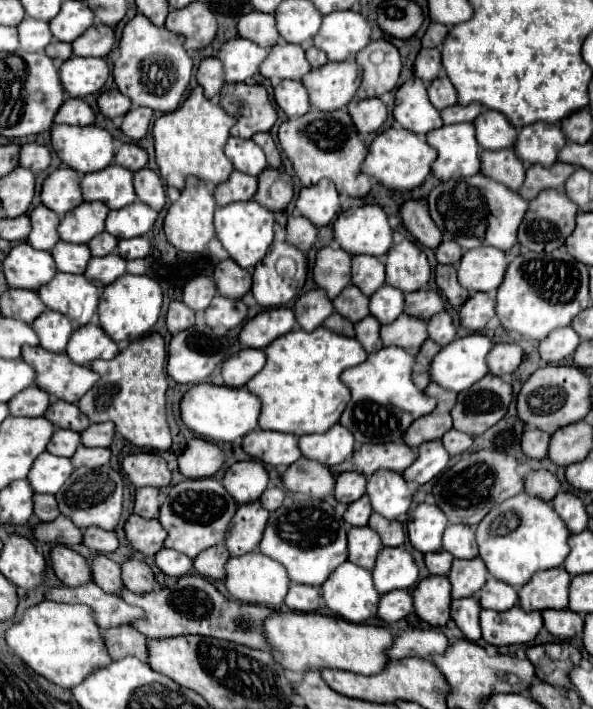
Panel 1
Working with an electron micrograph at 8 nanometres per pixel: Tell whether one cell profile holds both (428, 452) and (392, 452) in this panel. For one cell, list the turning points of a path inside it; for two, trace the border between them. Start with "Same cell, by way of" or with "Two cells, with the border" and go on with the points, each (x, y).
Two cells, with the border (404, 474), (404, 471), (406, 471), (406, 469), (410, 467), (410, 465), (414, 463), (414, 461), (417, 459), (417, 450)

